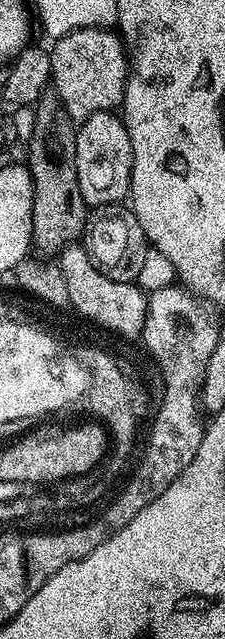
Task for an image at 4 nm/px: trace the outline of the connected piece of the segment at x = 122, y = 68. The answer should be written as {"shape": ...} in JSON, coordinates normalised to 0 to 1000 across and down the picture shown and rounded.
{"shape":[[[507,44],[324,47],[222,72],[236,142],[320,189],[364,192],[436,175],[524,172],[564,135],[573,83],[556,66]]]}

